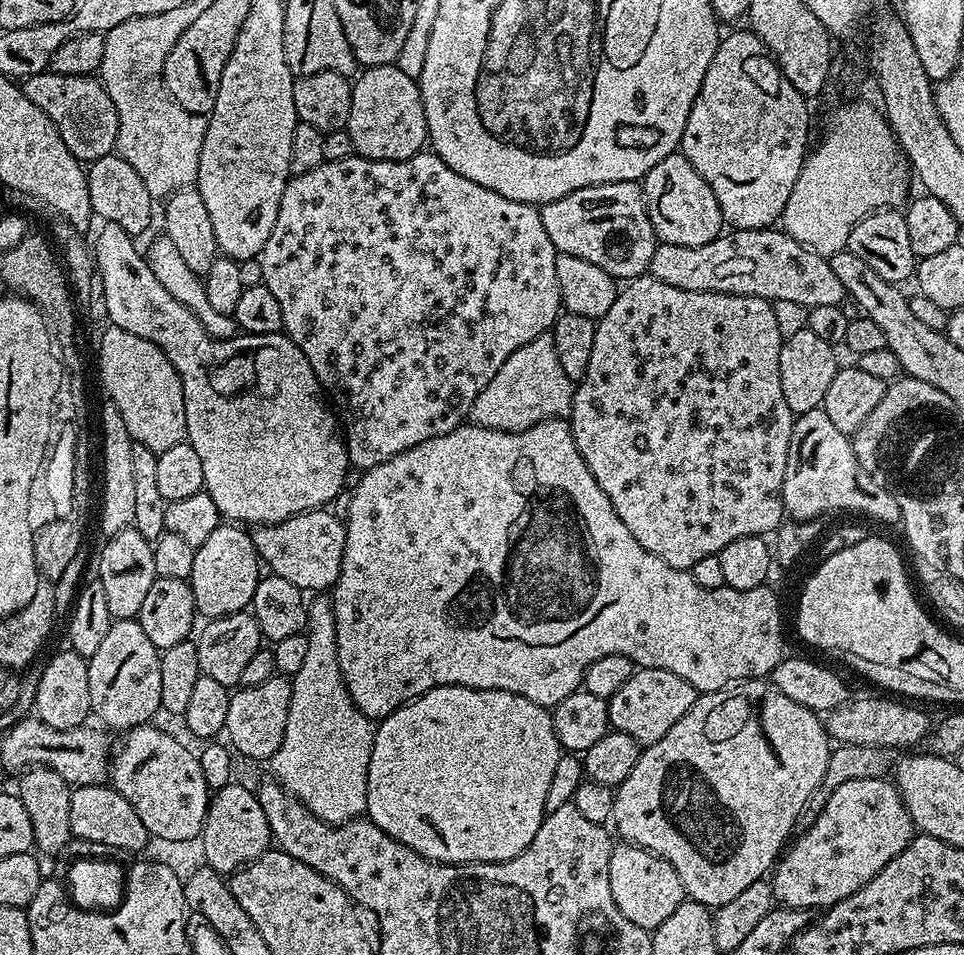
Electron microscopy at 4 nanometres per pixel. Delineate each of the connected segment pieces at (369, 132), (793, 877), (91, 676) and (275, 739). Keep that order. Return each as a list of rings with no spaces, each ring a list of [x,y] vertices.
[[[395,64],[364,68],[352,84],[350,118],[346,130],[352,139],[355,155],[364,156],[367,160],[405,160],[415,156],[425,147],[428,140],[428,123],[424,113],[424,103],[420,97],[419,83],[402,74],[402,70]]]
[[[891,779],[847,780],[830,794],[815,822],[799,834],[771,873],[775,899],[785,908],[827,910],[862,890],[886,862],[898,858],[912,841],[914,825]]]
[[[139,619],[112,621],[98,650],[94,650],[94,654],[87,657],[91,715],[97,716],[105,729],[136,728],[140,724],[149,723],[153,719],[151,716],[161,711],[160,654],[161,649],[156,648],[150,638],[146,638],[146,630],[142,630]]]
[[[279,674],[262,682],[262,686],[250,686],[233,691],[230,695],[230,710],[226,710],[224,723],[227,743],[239,755],[241,752],[252,760],[271,761],[273,754],[282,746],[282,738],[286,734],[291,693],[291,679]]]

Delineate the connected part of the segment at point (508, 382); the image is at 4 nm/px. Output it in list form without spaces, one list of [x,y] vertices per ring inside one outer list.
[[[545,334],[534,338],[534,342],[526,342],[526,346],[514,350],[514,354],[502,362],[502,370],[498,370],[498,374],[490,378],[486,390],[474,398],[470,420],[490,430],[530,430],[530,426],[543,420],[567,417],[572,411],[573,391],[574,381],[566,378],[566,370],[562,370],[558,363],[551,335]]]

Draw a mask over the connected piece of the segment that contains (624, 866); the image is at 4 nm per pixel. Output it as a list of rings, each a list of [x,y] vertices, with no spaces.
[[[627,842],[617,843],[610,854],[610,894],[614,894],[618,910],[634,926],[649,930],[662,926],[686,899],[682,878],[678,878],[678,870],[670,862]]]

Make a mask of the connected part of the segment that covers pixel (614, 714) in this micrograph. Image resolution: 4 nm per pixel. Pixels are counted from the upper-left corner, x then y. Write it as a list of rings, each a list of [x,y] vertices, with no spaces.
[[[637,667],[632,677],[608,699],[608,722],[617,732],[630,734],[640,745],[647,746],[666,738],[666,730],[694,706],[697,690],[678,674],[661,668]]]

